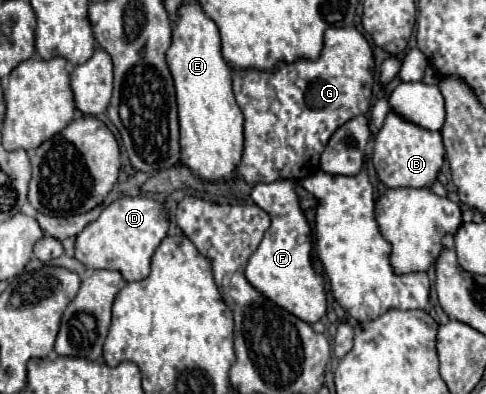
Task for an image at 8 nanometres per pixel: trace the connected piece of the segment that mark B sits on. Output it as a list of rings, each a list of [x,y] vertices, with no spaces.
[[[390,111],[384,119],[380,133],[374,139],[372,163],[378,179],[390,187],[430,187],[438,179],[438,171],[444,163],[444,143],[438,131],[426,131],[414,123],[404,121],[400,115]]]

